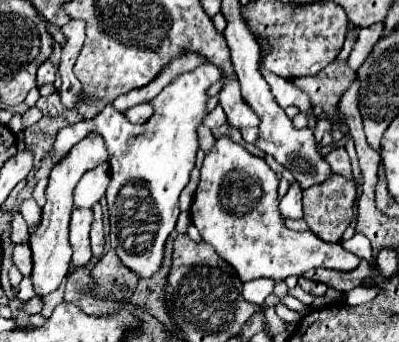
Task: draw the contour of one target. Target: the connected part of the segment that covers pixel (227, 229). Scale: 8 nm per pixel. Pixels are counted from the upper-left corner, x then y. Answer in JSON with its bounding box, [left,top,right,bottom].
[191,137,359,281]

